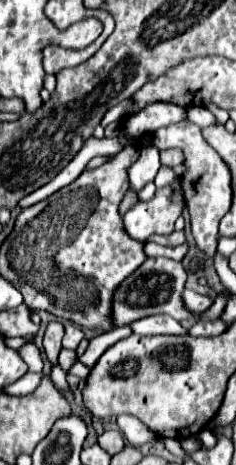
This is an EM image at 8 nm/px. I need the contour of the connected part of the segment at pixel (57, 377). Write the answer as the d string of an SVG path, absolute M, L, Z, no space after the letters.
M54 364L54 366L52 366L52 382L58 386L60 392L66 392L66 390L68 390L66 372L60 368L60 364Z

